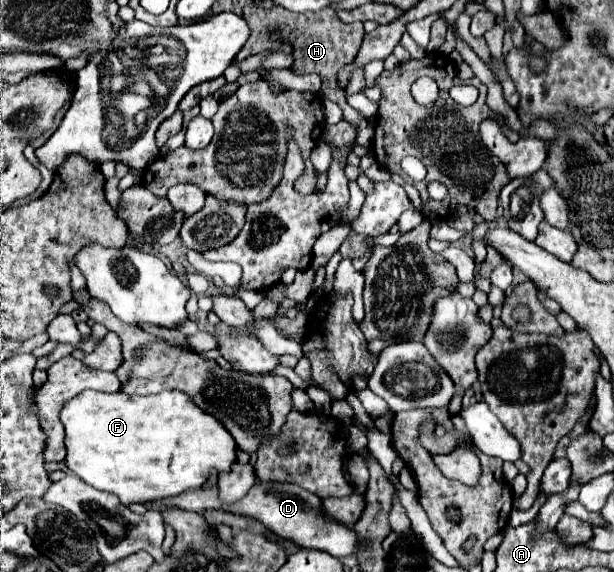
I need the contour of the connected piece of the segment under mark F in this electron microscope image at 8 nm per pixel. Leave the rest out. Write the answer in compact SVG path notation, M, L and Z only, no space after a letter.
M84 390L60 410L64 424L64 464L96 490L112 492L122 504L152 502L200 488L208 470L226 470L236 460L236 444L210 414L196 410L184 394L168 390L150 396Z

